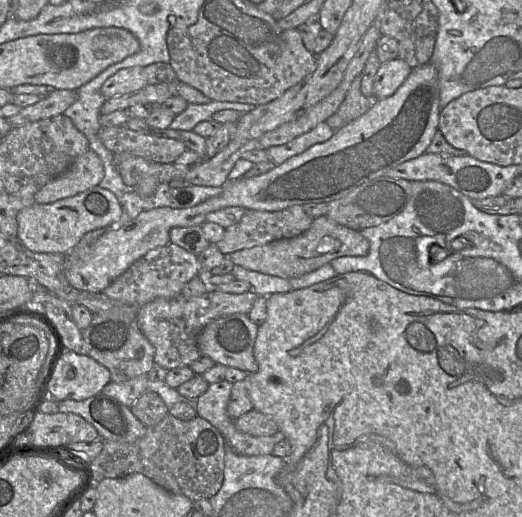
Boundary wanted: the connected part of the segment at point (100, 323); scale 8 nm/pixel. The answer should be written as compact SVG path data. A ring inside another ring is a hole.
M172 242L147 252L102 291L115 305L110 310L93 313L91 324L82 330L85 354L105 366L114 382L148 374L155 364L155 348L138 326L138 309L157 298L180 295L185 284L200 273L198 255Z

